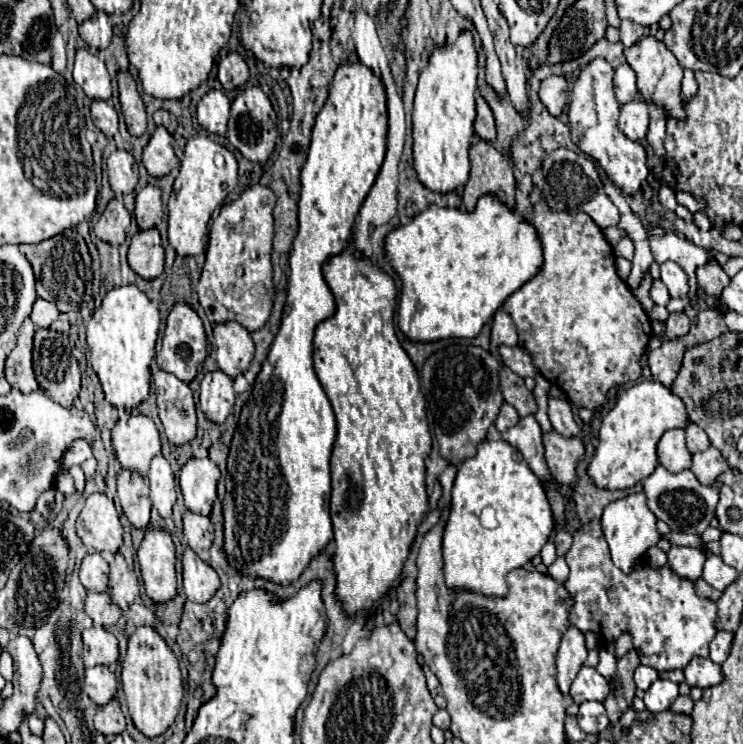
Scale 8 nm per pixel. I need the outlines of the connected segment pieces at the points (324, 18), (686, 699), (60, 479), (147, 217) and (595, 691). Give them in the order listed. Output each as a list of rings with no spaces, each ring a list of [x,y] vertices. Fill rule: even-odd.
[[[328,12],[322,14],[318,20],[312,24],[312,34],[316,40],[320,42],[328,42],[330,40],[330,16]]]
[[[678,696],[678,698],[670,704],[670,710],[676,712],[676,714],[690,714],[690,712],[692,712],[692,706],[694,706],[694,702],[690,700],[690,696]]]
[[[60,470],[58,476],[56,476],[56,488],[62,492],[62,494],[72,494],[76,488],[74,488],[74,480],[72,476],[68,474],[68,470]]]
[[[146,186],[144,190],[140,190],[136,196],[138,230],[158,228],[162,222],[162,214],[164,214],[164,208],[162,208],[160,190],[154,186]]]
[[[584,666],[578,672],[578,676],[570,688],[570,696],[574,698],[576,704],[582,704],[586,700],[602,702],[608,696],[608,692],[610,692],[608,680],[604,680],[604,676],[600,676],[596,672],[596,668],[588,668],[588,666]]]

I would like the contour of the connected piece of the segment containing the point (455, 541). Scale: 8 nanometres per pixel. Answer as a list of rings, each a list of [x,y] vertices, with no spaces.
[[[484,440],[476,456],[458,466],[452,510],[444,530],[444,576],[452,590],[468,588],[486,596],[506,596],[506,574],[540,554],[554,530],[554,516],[540,478],[506,440]]]

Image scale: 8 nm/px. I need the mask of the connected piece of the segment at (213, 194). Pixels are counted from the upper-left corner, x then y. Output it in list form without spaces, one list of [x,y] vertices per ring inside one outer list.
[[[192,136],[186,142],[184,158],[180,162],[180,174],[168,200],[168,240],[178,256],[194,256],[204,250],[204,236],[208,232],[210,216],[214,208],[224,202],[236,182],[238,164],[232,152],[206,136]]]

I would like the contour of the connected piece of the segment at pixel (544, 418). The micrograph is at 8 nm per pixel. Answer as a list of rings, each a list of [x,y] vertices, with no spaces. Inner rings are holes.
[[[540,374],[535,377],[535,382],[536,384],[532,391],[538,405],[538,412],[535,413],[535,418],[538,418],[538,422],[542,426],[542,432],[552,432],[552,424],[550,424],[547,414],[548,392],[551,384]]]

